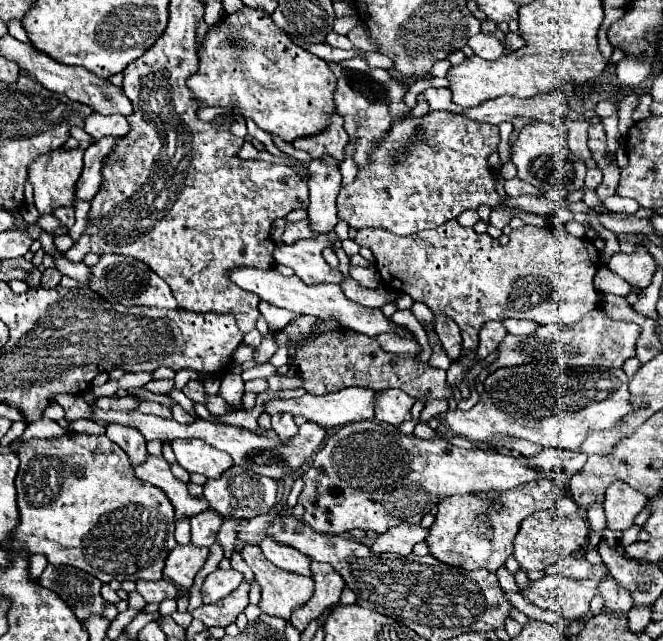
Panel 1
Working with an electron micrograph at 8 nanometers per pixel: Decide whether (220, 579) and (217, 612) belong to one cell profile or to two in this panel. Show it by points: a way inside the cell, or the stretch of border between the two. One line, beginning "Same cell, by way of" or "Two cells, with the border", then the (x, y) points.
Two cells, with the border (203, 604), (212, 604), (222, 600), (233, 590), (236, 590), (244, 580)

